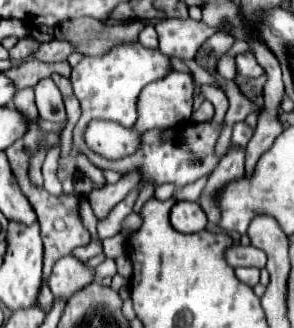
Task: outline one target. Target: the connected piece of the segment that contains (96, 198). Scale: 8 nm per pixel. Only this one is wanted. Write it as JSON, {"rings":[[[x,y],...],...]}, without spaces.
{"rings":[[[130,172],[130,176],[122,176],[116,184],[92,190],[88,194],[88,200],[92,204],[92,210],[94,210],[96,218],[102,220],[114,204],[118,204],[122,198],[126,198],[126,192],[130,192],[130,188],[134,188],[134,184],[138,184],[138,176],[134,176]]]}

